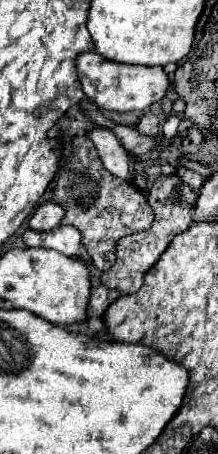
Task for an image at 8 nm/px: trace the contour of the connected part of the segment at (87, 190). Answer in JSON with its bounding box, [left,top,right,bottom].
[52,136,154,272]

